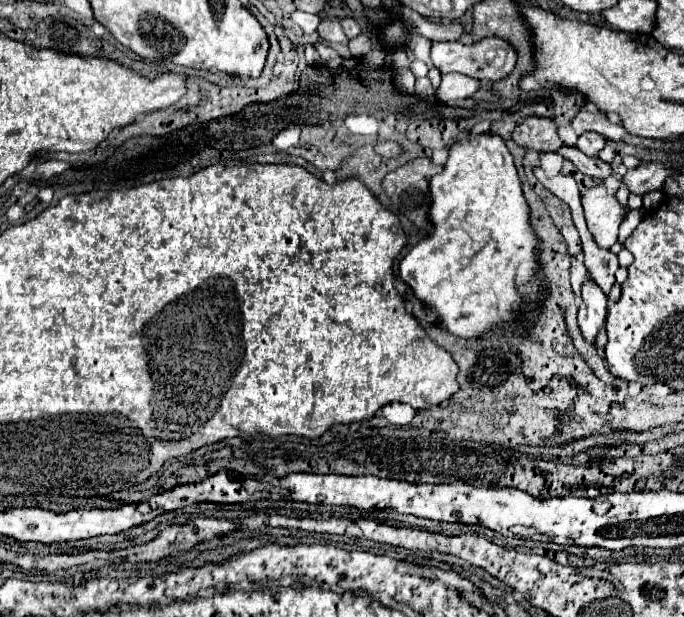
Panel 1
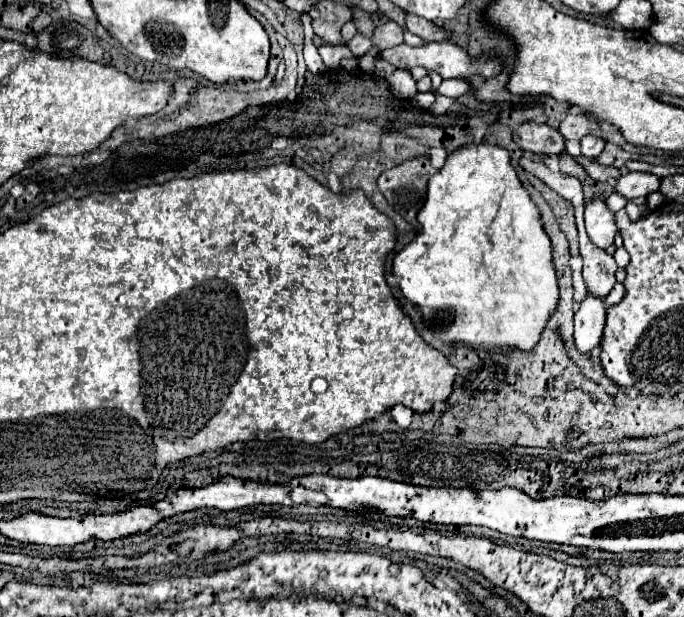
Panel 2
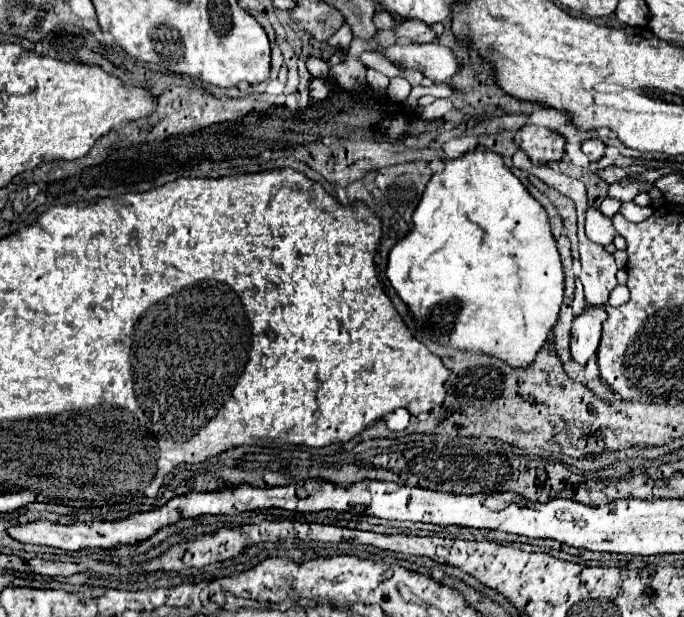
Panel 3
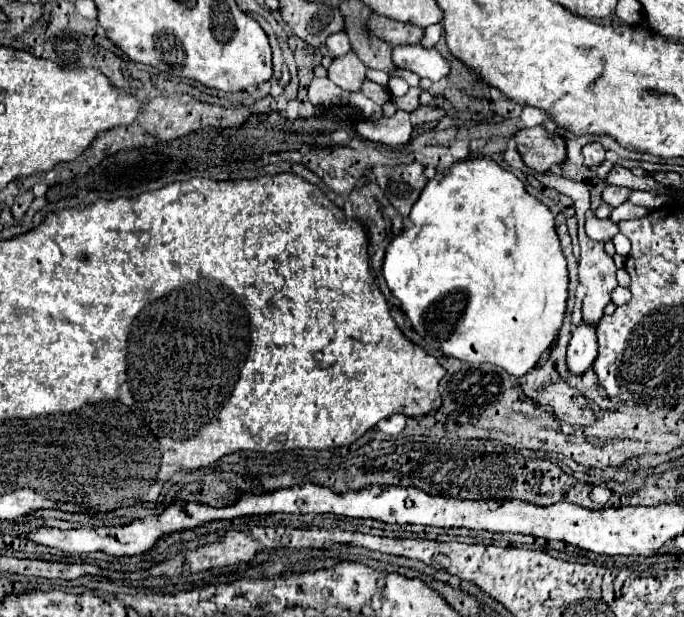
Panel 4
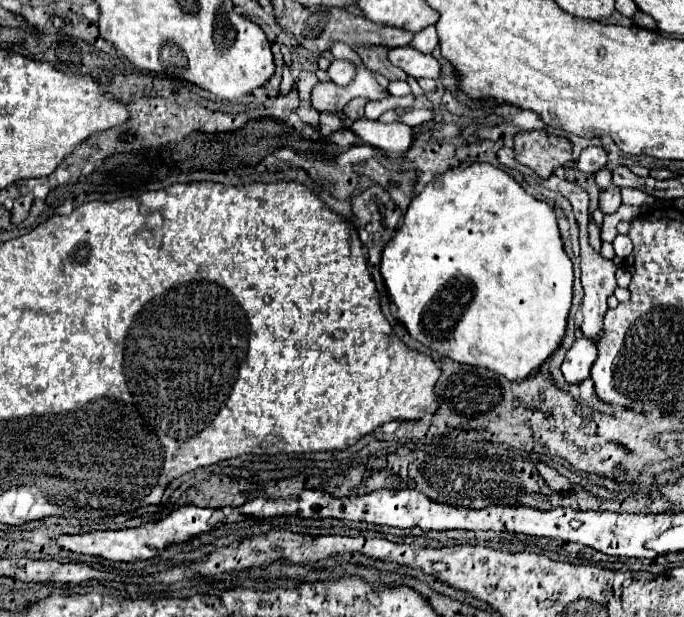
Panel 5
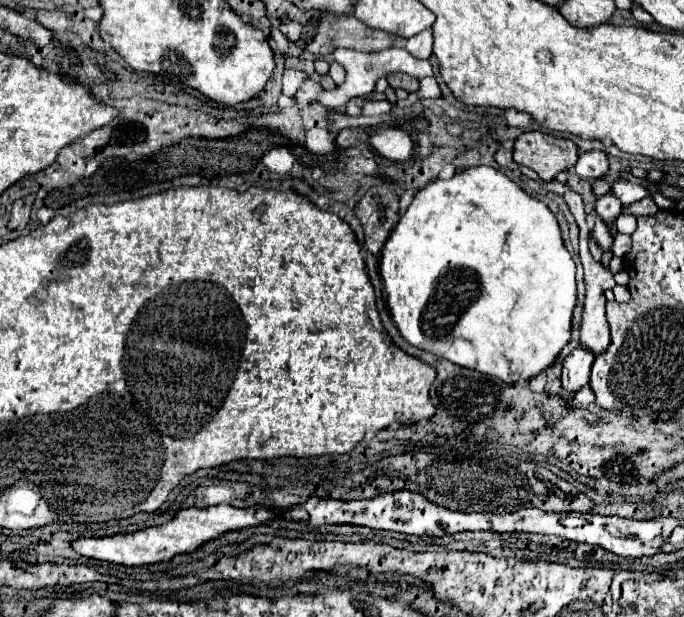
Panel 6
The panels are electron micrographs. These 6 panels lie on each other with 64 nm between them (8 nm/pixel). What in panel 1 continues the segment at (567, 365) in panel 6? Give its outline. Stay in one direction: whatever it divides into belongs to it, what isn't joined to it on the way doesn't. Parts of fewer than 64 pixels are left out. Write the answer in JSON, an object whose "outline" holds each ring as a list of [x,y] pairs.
{"outline":[[[590,278],[582,284],[582,304],[578,310],[578,326],[582,330],[582,336],[588,342],[594,342],[598,336],[598,330],[604,326],[606,320],[606,294],[592,284]]]}

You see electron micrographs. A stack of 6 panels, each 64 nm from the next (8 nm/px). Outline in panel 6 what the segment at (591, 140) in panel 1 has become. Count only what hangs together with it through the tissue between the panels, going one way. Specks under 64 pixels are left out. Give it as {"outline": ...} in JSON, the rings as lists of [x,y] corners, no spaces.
{"outline":[[[602,150],[580,152],[574,172],[584,180],[596,180],[608,174],[608,156]]]}

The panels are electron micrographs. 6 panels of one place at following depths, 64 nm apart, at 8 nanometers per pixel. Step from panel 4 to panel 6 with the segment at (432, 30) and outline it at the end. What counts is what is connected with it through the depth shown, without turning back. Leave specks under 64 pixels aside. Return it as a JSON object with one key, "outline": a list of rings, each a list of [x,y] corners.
{"outline":[[[432,28],[424,30],[422,34],[416,34],[406,40],[406,50],[414,54],[416,58],[430,58],[432,56]]]}

